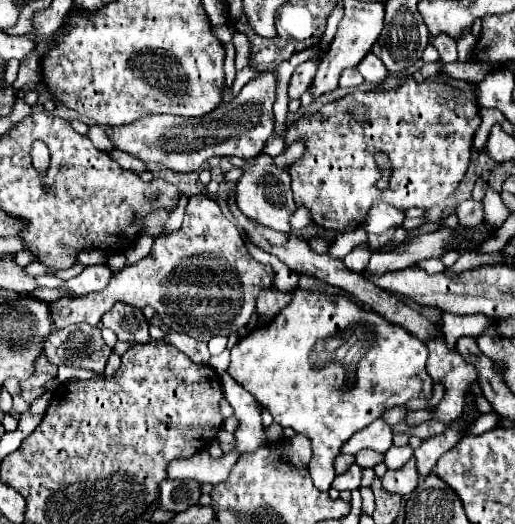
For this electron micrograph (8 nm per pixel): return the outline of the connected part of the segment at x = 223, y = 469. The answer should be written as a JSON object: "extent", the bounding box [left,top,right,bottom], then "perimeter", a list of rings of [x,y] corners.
{"extent":[166,445,240,485],"perimeter":[[[235,445],[230,453],[222,455],[220,459],[212,459],[208,451],[202,449],[200,453],[194,453],[190,459],[172,461],[166,473],[168,473],[168,479],[178,479],[178,481],[190,479],[190,481],[198,481],[200,485],[204,483],[216,485],[228,479],[228,473],[232,465],[238,461],[238,457],[240,457],[240,451]]]}

